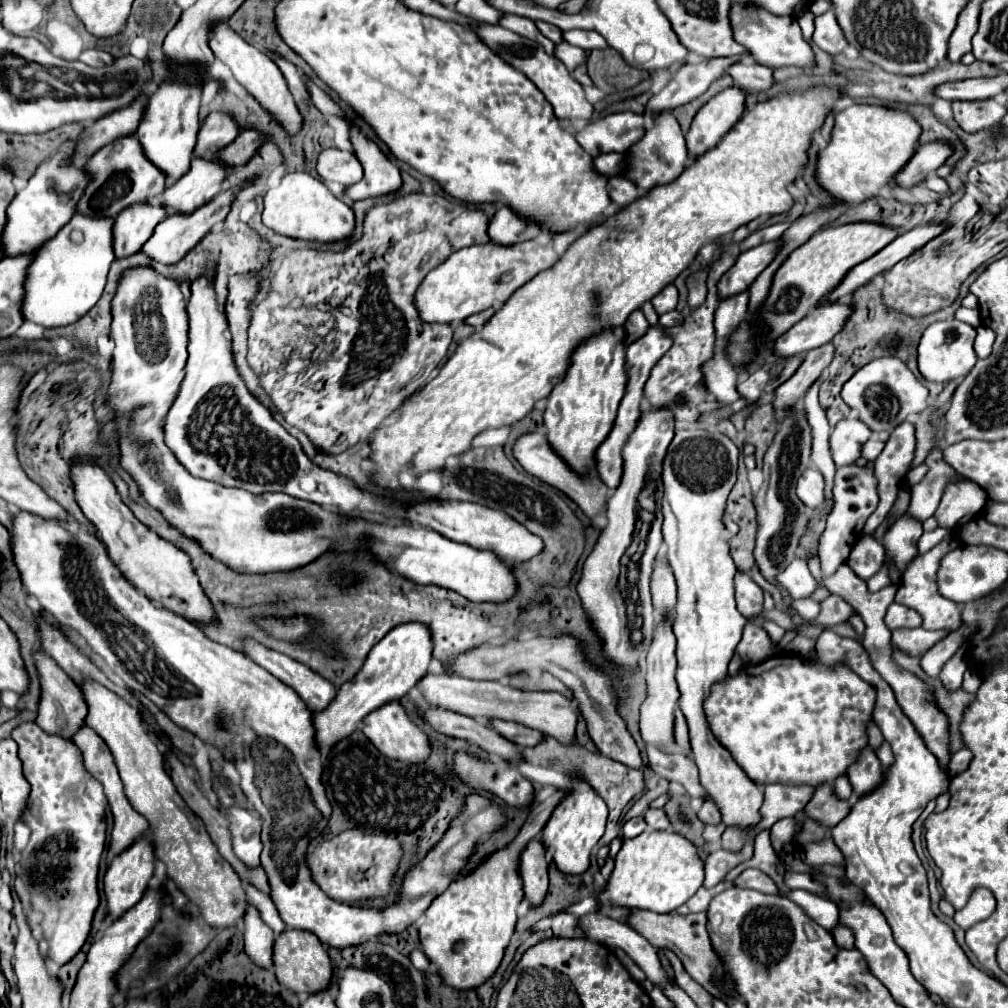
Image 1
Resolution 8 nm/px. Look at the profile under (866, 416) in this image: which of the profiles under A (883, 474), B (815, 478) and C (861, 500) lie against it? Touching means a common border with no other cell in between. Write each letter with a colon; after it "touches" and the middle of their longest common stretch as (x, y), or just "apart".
A: touches (897, 426)
B: apart
C: apart

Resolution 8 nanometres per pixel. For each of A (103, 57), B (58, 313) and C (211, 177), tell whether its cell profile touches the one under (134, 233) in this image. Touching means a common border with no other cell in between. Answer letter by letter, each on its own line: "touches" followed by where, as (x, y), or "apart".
A: apart
B: touches (112, 238)
C: touches (163, 207)

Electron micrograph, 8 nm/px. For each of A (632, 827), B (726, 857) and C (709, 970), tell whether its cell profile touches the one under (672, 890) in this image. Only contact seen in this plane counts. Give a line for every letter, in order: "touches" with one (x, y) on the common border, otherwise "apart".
A: touches (636, 835)
B: touches (704, 871)
C: touches (652, 911)

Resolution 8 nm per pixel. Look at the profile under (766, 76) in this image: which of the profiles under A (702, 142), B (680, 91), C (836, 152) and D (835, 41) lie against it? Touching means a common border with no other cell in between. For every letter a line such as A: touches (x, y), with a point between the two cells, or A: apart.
A: touches (741, 89)
B: touches (733, 64)
C: apart
D: apart

